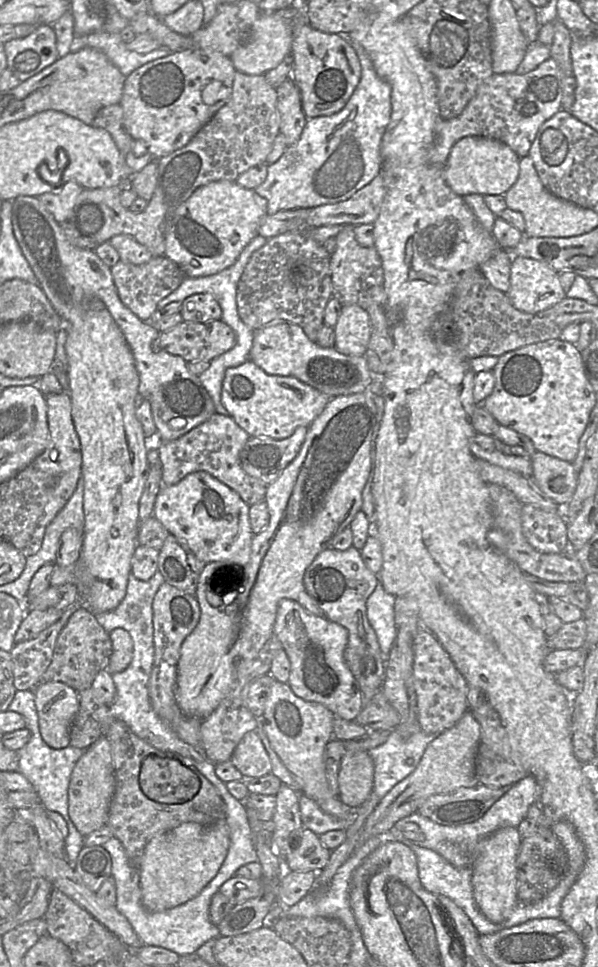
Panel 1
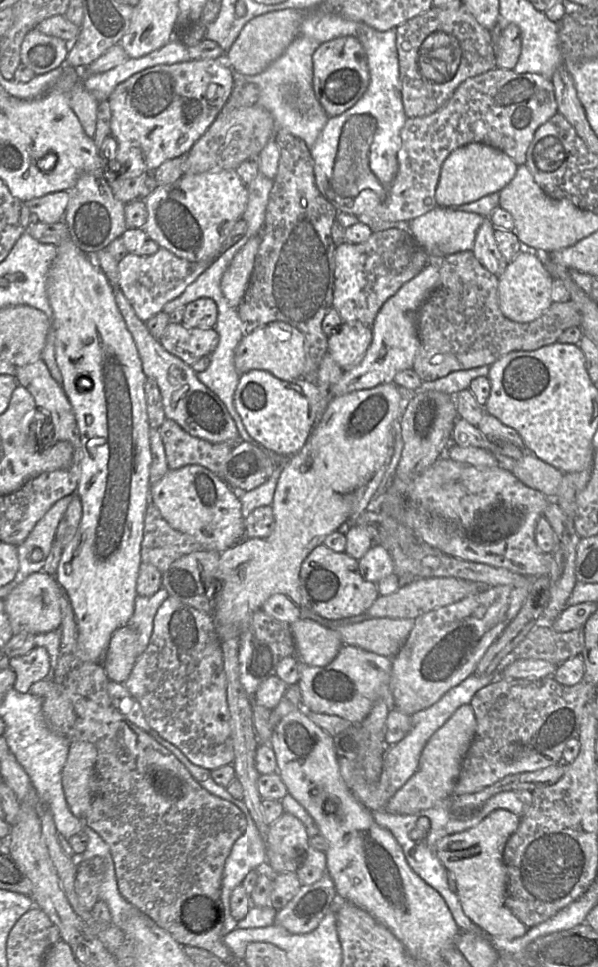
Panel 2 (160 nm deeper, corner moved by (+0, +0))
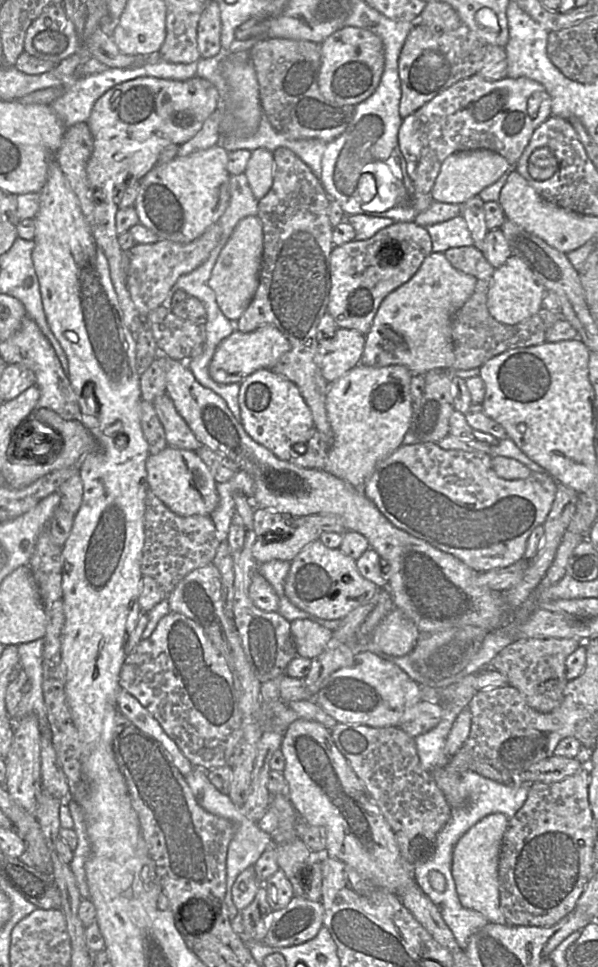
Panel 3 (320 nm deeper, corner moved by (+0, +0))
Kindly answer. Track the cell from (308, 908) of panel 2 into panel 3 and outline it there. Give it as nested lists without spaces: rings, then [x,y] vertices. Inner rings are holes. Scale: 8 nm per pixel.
[[[294,896],[286,907],[272,911],[263,942],[271,947],[300,945],[317,935],[323,918],[322,902]]]

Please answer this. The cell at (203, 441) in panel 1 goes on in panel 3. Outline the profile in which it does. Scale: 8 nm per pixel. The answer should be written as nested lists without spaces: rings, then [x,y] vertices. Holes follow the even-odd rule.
[[[168,394],[158,396],[152,404],[164,428],[169,446],[190,451],[196,451],[201,446],[185,420],[177,412]]]

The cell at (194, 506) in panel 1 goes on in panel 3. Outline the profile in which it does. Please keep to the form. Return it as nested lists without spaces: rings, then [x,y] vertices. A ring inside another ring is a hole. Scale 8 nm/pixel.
[[[167,445],[158,454],[148,456],[146,471],[149,489],[175,514],[183,517],[209,516],[217,507],[217,482],[195,451]]]

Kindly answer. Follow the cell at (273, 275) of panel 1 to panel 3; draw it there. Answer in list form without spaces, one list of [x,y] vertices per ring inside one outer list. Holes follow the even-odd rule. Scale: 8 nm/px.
[[[279,147],[274,152],[274,178],[269,192],[258,202],[258,218],[263,229],[263,256],[257,291],[247,309],[236,322],[236,329],[250,333],[264,325],[275,326],[290,343],[290,349],[271,369],[293,382],[312,412],[317,431],[328,447],[333,442],[333,430],[326,409],[330,383],[323,377],[318,364],[318,325],[326,314],[331,289],[331,252],[333,227],[328,209],[330,197],[312,170],[290,149]]]

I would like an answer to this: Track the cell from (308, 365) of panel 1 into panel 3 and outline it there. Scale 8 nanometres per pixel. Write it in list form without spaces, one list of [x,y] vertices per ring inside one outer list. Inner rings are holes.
[[[273,325],[261,326],[250,333],[243,333],[236,329],[216,348],[208,372],[211,379],[216,383],[241,383],[259,369],[271,370],[289,349],[288,339]]]

